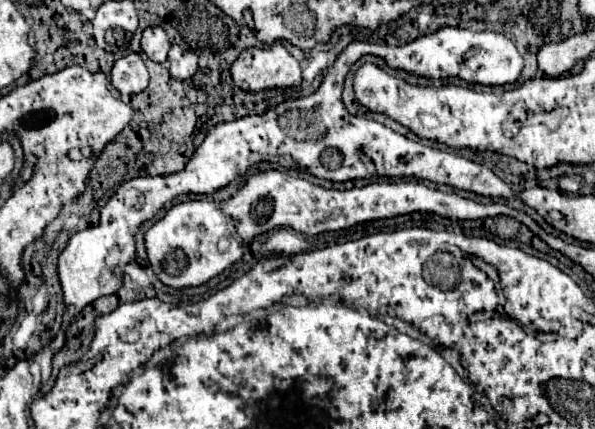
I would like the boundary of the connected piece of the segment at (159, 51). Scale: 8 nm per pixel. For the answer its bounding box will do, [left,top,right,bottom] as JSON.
[141,28,171,62]

